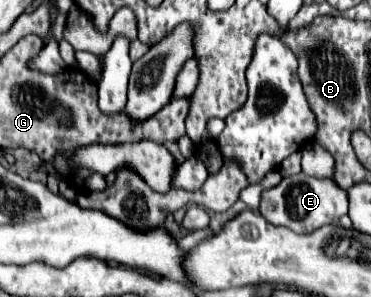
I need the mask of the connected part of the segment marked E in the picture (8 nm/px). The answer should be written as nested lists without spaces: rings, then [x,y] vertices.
[[[297,173],[283,177],[277,187],[263,193],[259,213],[273,225],[289,227],[295,233],[313,233],[321,225],[335,223],[347,213],[347,191],[341,191],[333,179],[317,179],[305,173]]]

